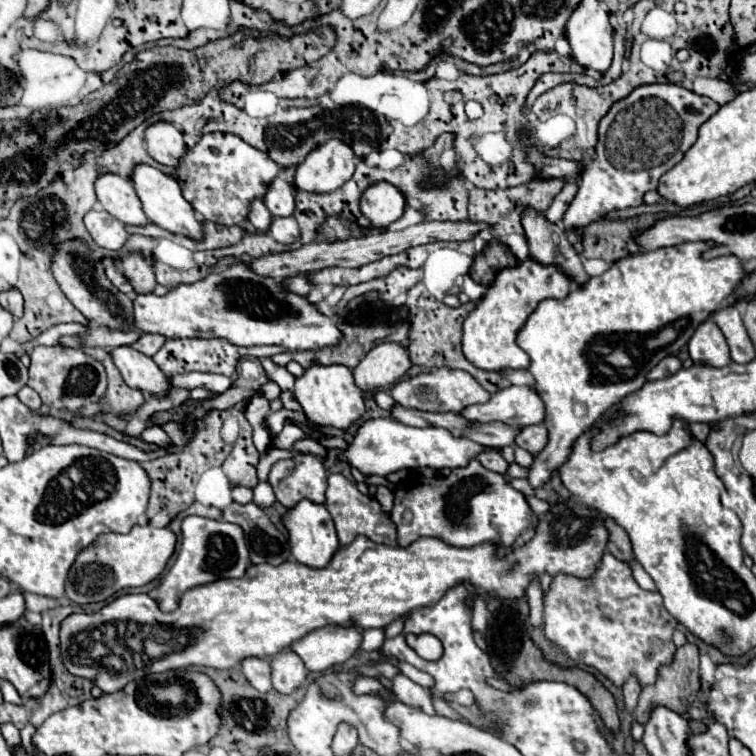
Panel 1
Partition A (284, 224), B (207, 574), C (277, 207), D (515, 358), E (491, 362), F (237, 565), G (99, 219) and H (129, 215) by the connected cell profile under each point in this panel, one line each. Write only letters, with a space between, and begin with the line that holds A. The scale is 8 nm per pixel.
A
B F
C
D E
G
H

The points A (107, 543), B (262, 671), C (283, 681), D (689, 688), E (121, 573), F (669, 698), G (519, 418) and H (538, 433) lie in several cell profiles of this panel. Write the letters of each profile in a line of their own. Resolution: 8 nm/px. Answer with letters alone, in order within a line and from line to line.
A E
B
C
D F
G
H

